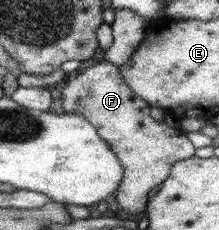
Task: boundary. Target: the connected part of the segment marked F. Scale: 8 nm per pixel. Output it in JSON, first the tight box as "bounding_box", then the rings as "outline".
{"bounding_box":[60,61,194,214],"outline":[[[101,61],[89,68],[78,71],[77,75],[65,83],[60,91],[62,100],[61,107],[63,113],[77,113],[89,121],[93,126],[97,136],[101,137],[109,145],[111,151],[121,164],[121,182],[115,190],[114,200],[117,203],[117,209],[121,209],[129,214],[144,214],[146,212],[146,203],[148,202],[147,193],[151,188],[159,186],[169,174],[171,165],[178,160],[185,160],[193,156],[194,146],[189,142],[185,133],[180,129],[173,129],[165,123],[159,123],[149,117],[149,106],[141,100],[123,81],[119,69],[109,62]]]}

